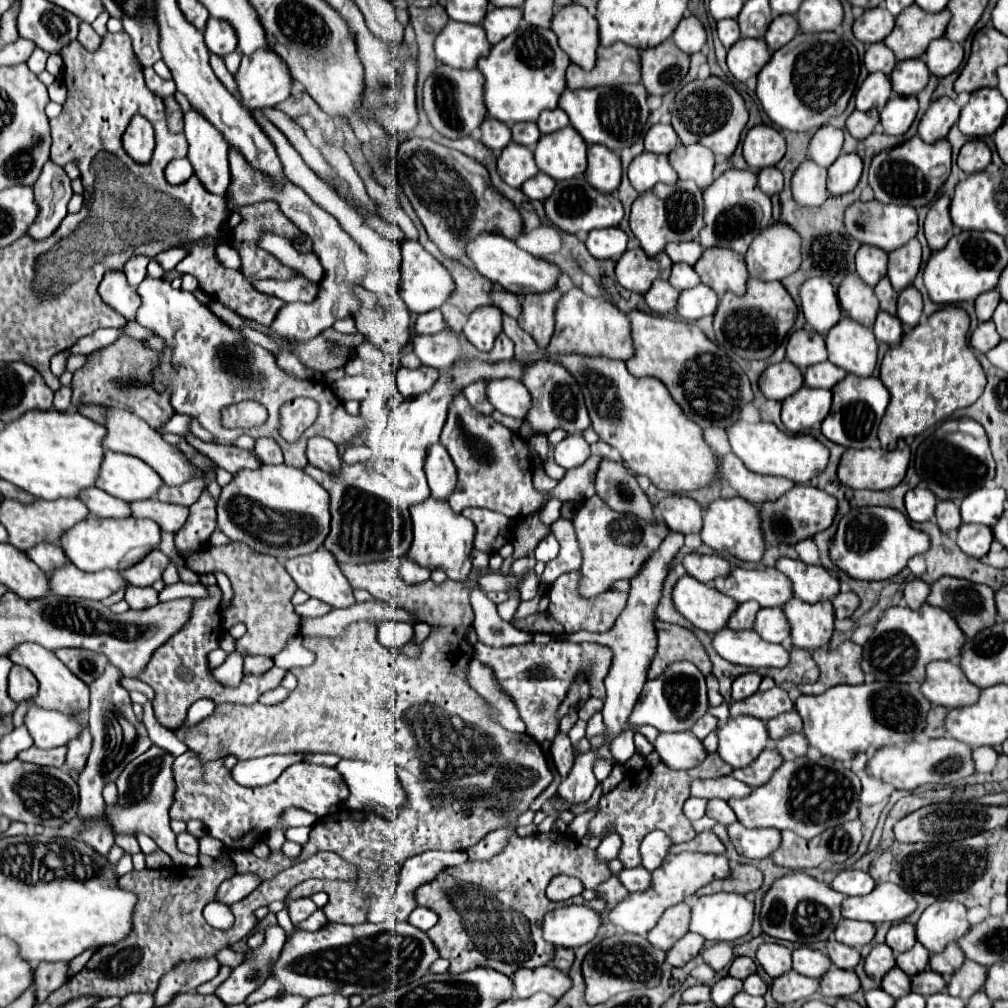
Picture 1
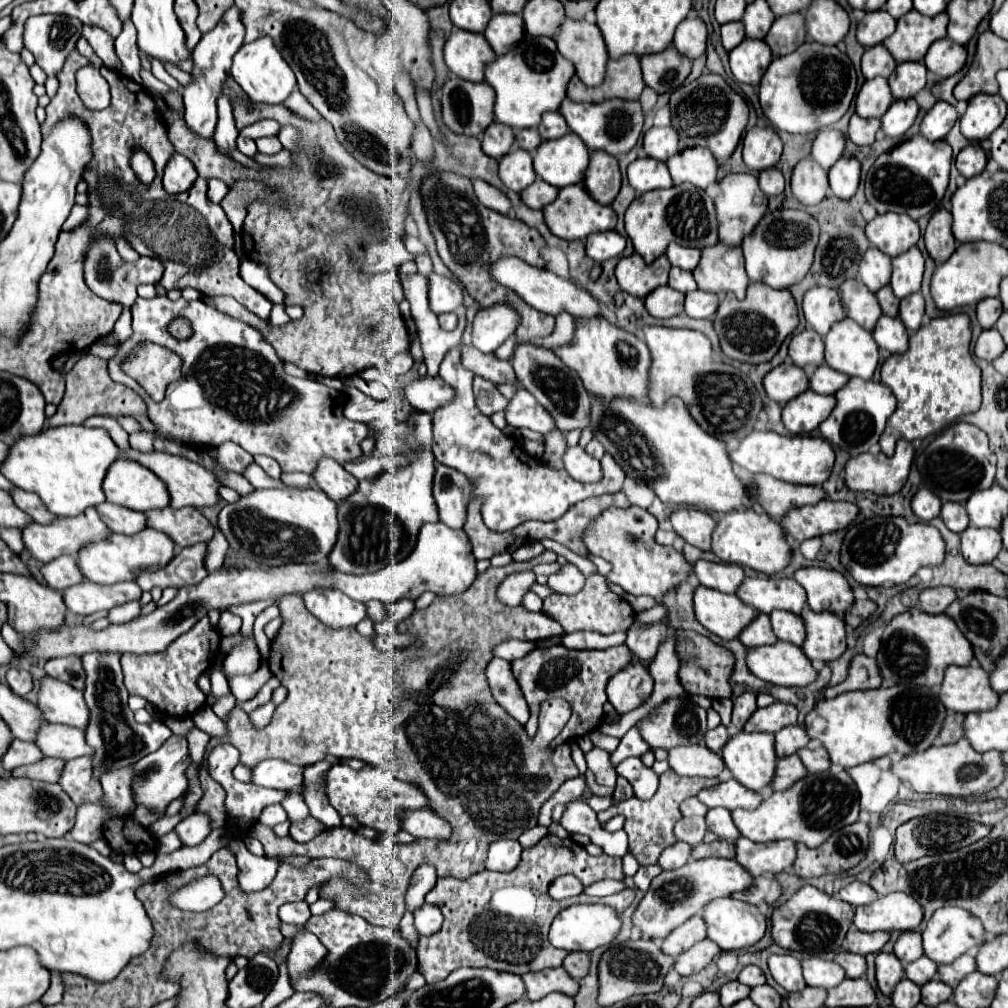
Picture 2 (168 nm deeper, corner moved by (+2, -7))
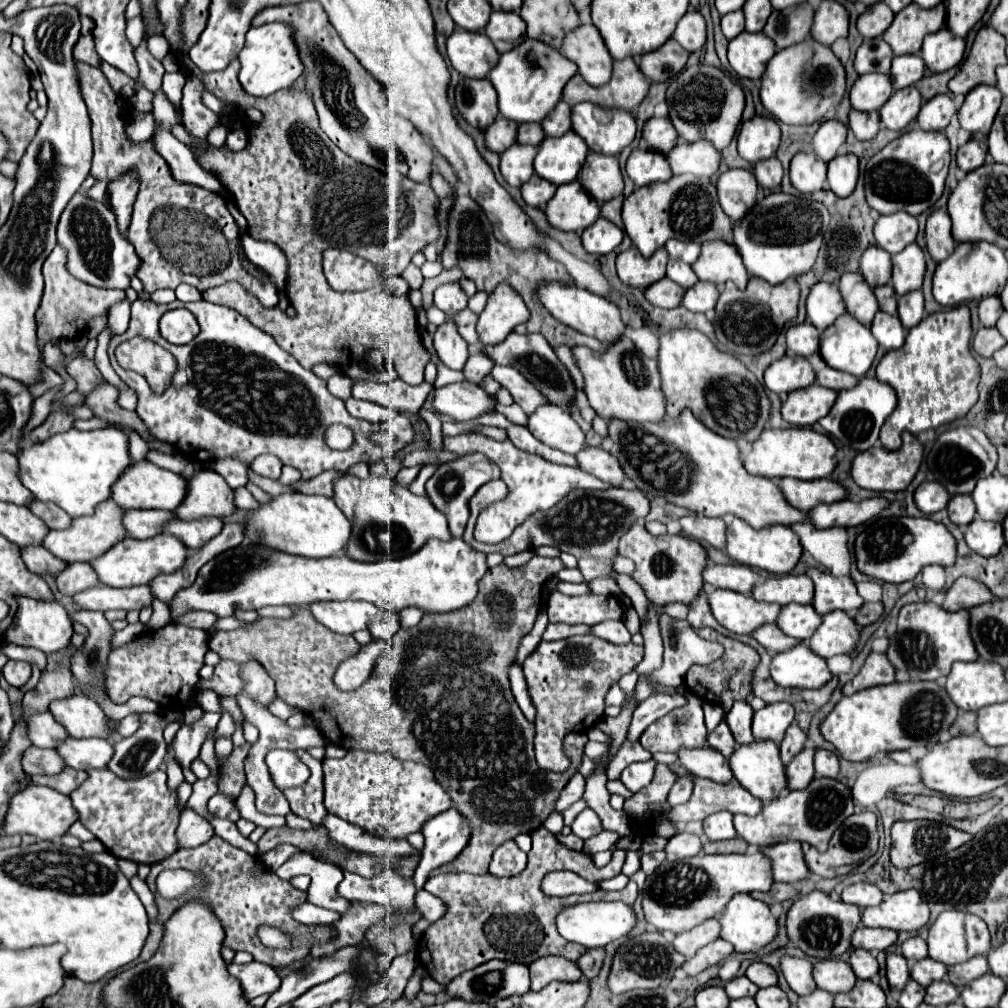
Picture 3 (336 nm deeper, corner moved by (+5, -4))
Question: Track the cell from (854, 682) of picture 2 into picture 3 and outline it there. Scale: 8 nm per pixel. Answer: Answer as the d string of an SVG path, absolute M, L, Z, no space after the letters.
M872 652L872 654L868 654L860 672L848 684L842 686L842 694L852 696L858 690L872 688L872 686L878 686L878 684L890 684L890 682L894 682L892 664L888 662L888 658L884 654Z

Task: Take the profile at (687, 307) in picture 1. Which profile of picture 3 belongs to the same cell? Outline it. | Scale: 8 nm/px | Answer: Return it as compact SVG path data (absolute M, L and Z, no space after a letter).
M698 282L696 286L686 290L682 298L682 306L688 308L690 312L706 312L716 306L716 300L718 300L716 286L708 282Z

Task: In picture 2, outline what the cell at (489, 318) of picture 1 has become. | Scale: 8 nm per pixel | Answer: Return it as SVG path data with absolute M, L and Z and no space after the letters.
M507 303L479 309L473 319L473 347L483 353L493 353L505 343L507 335L515 333L517 325L519 313L513 307L507 307Z

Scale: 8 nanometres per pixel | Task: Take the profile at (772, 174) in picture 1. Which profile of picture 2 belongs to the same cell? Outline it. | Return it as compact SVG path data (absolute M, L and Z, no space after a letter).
M769 167L759 175L759 185L765 195L781 195L785 181L783 181L783 175L777 167Z

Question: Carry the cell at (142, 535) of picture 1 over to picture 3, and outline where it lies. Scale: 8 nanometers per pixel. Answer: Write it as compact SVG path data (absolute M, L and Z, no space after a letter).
M156 534L154 538L146 538L146 540L136 540L126 536L110 550L106 550L102 556L94 558L90 566L94 568L102 584L114 586L114 588L126 588L126 586L148 584L156 574L176 572L184 564L186 552L188 552L186 546L172 534Z

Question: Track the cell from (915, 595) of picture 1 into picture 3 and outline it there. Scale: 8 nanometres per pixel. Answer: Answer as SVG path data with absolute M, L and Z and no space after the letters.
M958 578L944 594L944 610L966 610L990 600L990 590L972 578Z

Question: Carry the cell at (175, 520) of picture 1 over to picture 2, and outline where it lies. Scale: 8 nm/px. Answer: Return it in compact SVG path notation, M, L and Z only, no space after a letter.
M153 509L147 511L147 527L169 535L179 547L189 547L195 543L205 543L213 537L215 527L199 509Z

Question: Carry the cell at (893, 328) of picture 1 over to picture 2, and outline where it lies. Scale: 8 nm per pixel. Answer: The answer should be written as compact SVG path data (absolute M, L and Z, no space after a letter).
M883 315L877 321L877 327L873 329L873 339L877 345L889 353L903 353L907 351L907 329L903 327L903 321L899 317L887 317Z

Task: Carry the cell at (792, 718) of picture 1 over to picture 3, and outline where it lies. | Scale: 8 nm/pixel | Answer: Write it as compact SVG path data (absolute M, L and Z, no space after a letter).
M792 724L786 730L784 740L780 742L780 758L782 758L782 764L788 764L804 748L804 742L806 742L806 732L800 730L796 724Z

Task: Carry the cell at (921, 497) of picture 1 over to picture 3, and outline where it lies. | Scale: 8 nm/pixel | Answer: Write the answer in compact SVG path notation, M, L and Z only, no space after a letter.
M924 480L916 492L914 492L914 502L916 502L916 508L922 512L922 514L934 514L938 510L944 510L946 504L948 504L950 496L948 492L944 492L942 484L936 484L936 482L928 482Z

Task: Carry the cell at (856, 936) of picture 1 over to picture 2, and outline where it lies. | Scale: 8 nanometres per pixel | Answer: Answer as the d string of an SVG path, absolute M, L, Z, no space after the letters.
M855 927L849 929L845 941L847 941L847 951L867 955L867 953L879 953L883 945L889 941L889 931L875 931L875 933L863 933Z

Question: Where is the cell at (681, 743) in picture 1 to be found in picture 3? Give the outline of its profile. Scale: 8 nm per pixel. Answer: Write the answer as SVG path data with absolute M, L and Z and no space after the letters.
M710 746L682 748L678 752L678 762L680 766L684 766L686 770L690 770L692 774L700 778L708 778L708 780L722 782L722 784L734 778L732 770L728 768L728 760Z

